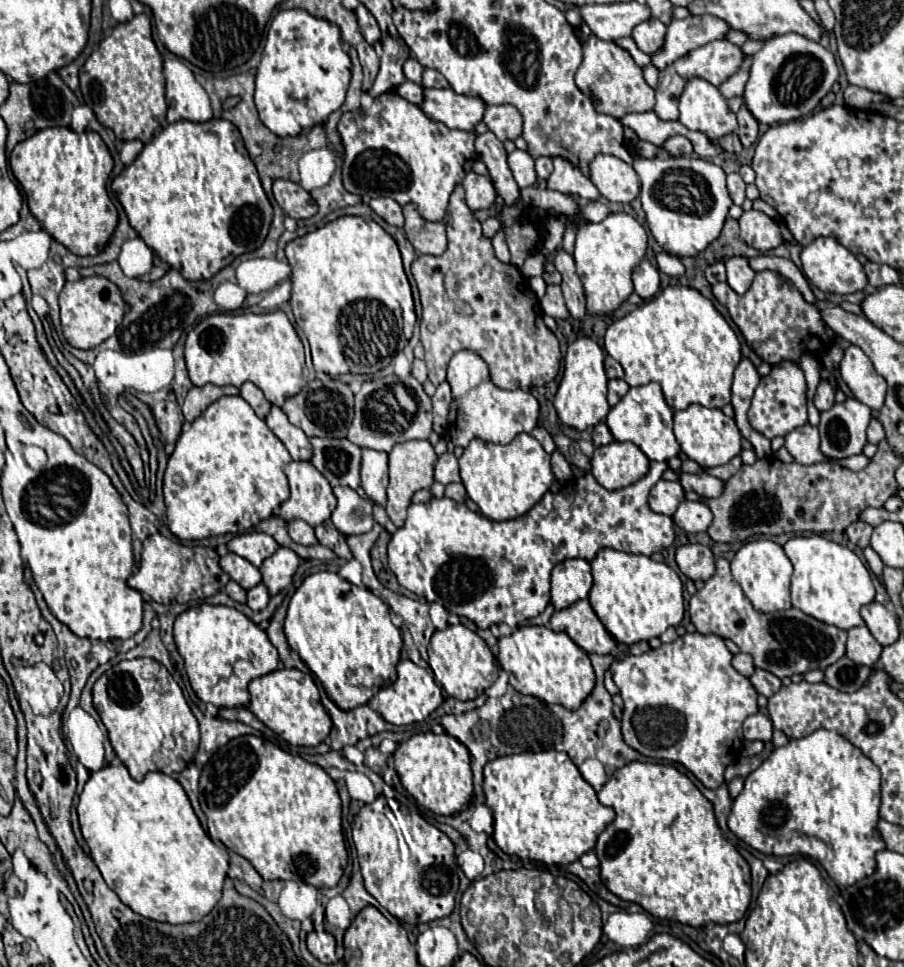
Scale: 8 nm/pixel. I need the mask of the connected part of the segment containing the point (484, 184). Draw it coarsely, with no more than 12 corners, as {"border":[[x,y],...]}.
{"border":[[486,175],[462,181],[470,211],[494,205],[496,189]]}

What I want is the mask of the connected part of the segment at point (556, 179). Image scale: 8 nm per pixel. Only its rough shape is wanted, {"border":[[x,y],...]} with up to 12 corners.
{"border":[[554,159],[548,189],[572,193],[588,201],[598,189],[576,165]]}

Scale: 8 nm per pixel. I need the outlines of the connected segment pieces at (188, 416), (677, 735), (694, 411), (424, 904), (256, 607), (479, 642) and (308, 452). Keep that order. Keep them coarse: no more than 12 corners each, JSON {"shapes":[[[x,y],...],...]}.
{"shapes":[[[192,387],[182,413],[194,421],[210,403],[238,395],[238,387]],[[714,633],[610,665],[622,735],[708,789],[758,693]],[[720,409],[674,413],[682,453],[700,467],[740,455],[740,431]],[[386,790],[354,819],[366,891],[410,925],[448,917],[454,845]],[[264,583],[248,589],[248,607],[262,611],[270,601]],[[464,625],[434,631],[436,683],[460,701],[498,679],[496,659]],[[272,407],[266,425],[284,443],[294,461],[310,461],[312,445],[280,407]]]}

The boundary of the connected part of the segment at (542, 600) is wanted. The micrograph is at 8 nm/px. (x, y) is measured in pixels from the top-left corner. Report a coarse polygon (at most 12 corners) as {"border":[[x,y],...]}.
{"border":[[666,469],[606,491],[588,473],[526,515],[448,497],[388,543],[402,587],[480,629],[550,603],[550,573],[604,547],[652,555]]}

